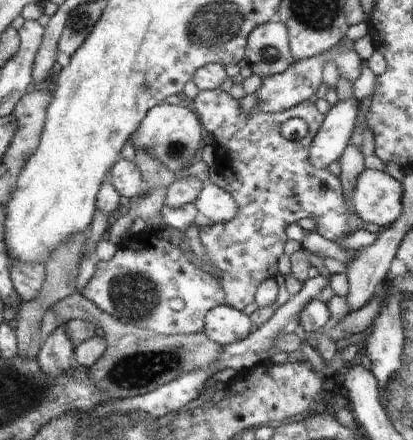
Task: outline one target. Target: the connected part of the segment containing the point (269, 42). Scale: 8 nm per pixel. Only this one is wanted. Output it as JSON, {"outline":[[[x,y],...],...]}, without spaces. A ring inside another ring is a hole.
{"outline":[[[277,20],[258,25],[250,31],[243,62],[261,79],[283,73],[293,63],[287,42],[286,29]]]}

